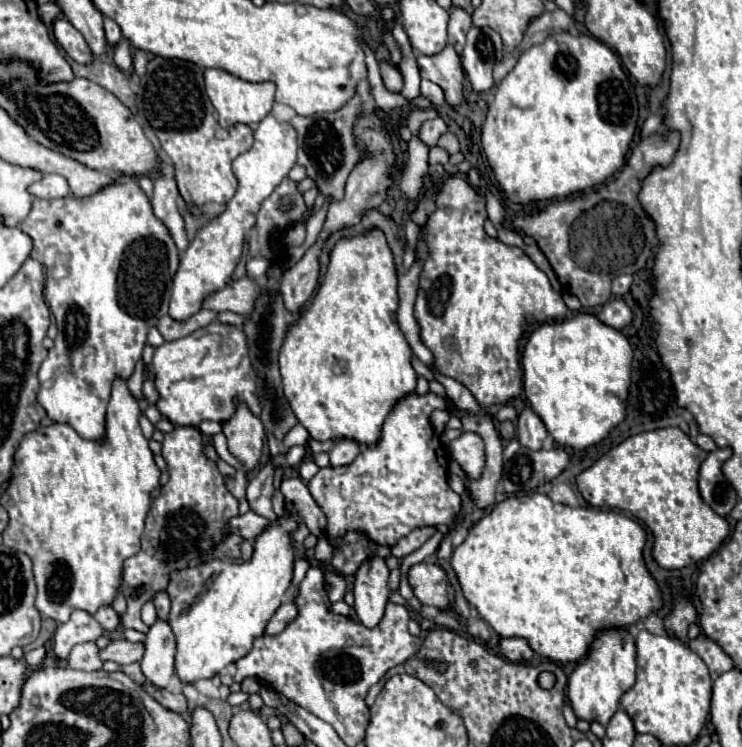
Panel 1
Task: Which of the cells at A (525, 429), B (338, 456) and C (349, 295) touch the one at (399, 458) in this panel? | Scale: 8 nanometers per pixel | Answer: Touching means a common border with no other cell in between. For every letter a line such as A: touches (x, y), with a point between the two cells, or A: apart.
A: apart
B: touches (349, 463)
C: touches (385, 419)

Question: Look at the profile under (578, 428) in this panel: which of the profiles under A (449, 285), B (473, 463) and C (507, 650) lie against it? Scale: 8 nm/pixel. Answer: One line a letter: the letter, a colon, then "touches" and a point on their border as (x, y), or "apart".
A: touches (522, 374)
B: apart
C: apart

